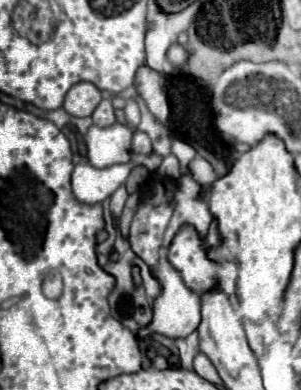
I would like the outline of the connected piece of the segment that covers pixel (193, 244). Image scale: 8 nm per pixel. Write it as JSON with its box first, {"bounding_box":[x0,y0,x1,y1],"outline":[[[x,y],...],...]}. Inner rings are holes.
{"bounding_box":[167,220,239,304],"outline":[[[213,220],[209,224],[209,232],[205,236],[201,236],[191,224],[183,224],[179,228],[179,232],[175,234],[175,238],[171,240],[169,248],[167,248],[167,260],[169,264],[181,274],[185,286],[189,290],[193,290],[195,294],[207,294],[207,292],[213,292],[213,290],[221,290],[229,296],[231,304],[237,304],[237,294],[235,294],[235,286],[237,286],[237,268],[239,264],[235,260],[211,260],[207,258],[207,250],[211,248],[217,248],[221,244],[221,236],[219,236],[219,230],[217,230],[217,220]]]}

